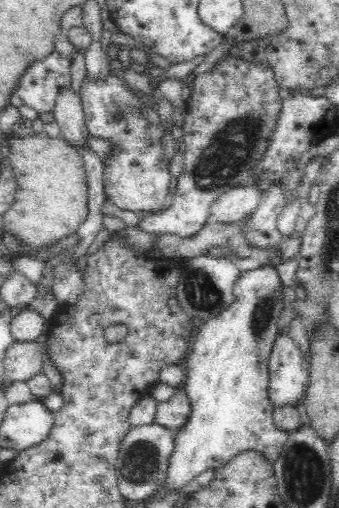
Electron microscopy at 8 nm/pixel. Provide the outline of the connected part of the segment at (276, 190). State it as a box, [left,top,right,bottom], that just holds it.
[245,181,285,250]

